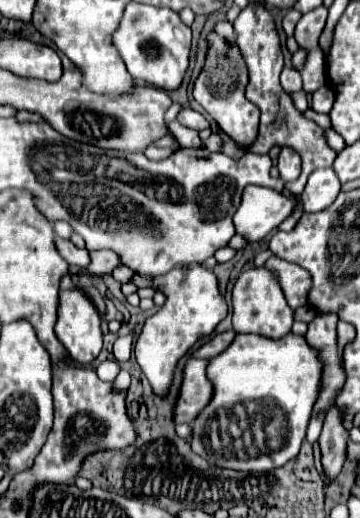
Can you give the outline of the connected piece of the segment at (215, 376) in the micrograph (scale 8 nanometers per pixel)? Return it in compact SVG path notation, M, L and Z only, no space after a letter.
M238 334L228 350L224 350L220 356L210 360L208 366L208 378L214 384L214 396L212 402L200 412L200 416L190 424L192 426L192 450L196 454L204 456L210 462L218 462L218 466L228 466L230 462L224 458L216 458L214 452L206 450L204 446L204 434L206 424L212 414L216 414L220 408L232 408L234 404L261 400L264 398L276 398L280 402L286 420L288 420L288 436L284 438L284 444L280 450L274 450L270 454L258 454L256 458L236 460L238 470L272 470L282 466L284 462L296 458L300 444L306 436L306 426L312 416L312 408L320 396L320 382L322 382L322 370L324 362L318 360L318 350L312 348L304 336L298 334L286 334L284 338L272 340L258 334Z

